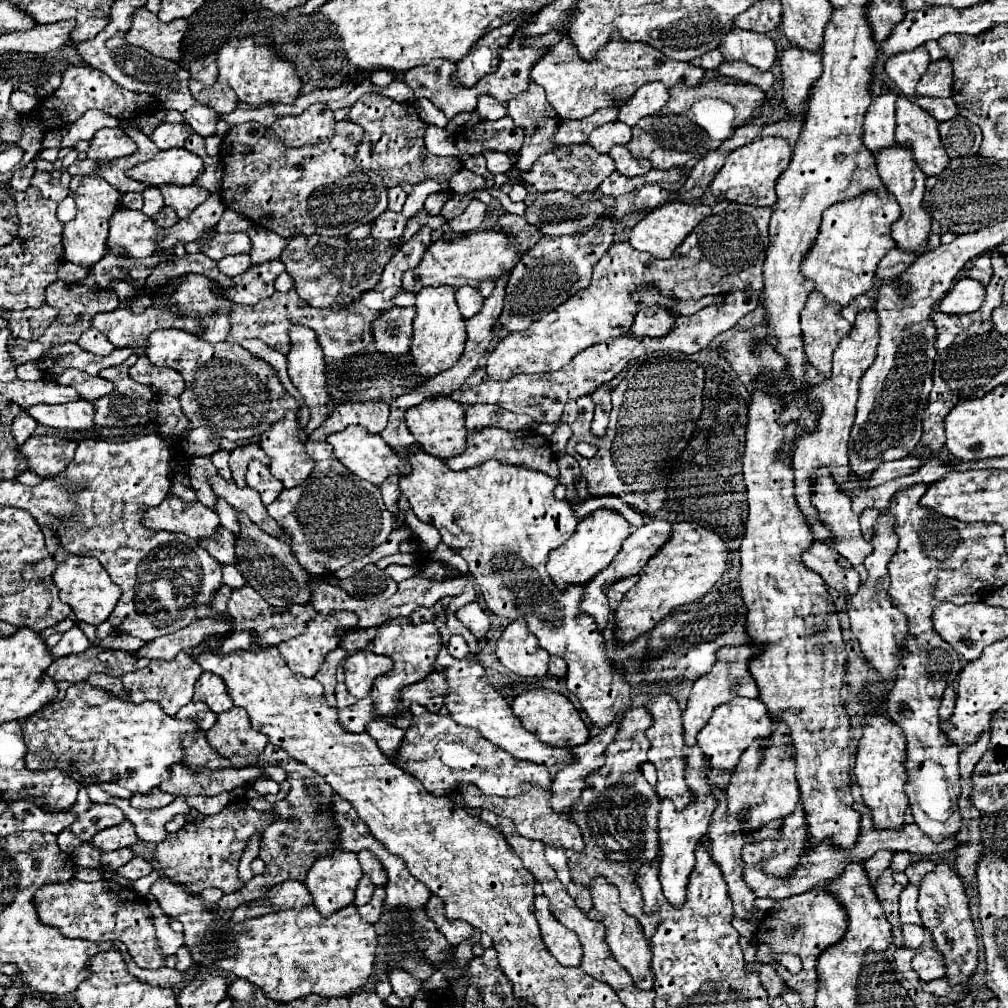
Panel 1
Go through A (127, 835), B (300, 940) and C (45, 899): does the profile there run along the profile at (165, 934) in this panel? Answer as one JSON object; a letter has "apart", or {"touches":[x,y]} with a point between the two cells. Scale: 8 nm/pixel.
{"A":"apart","B":{"touches":[159,905]},"C":{"touches":[154,927]}}

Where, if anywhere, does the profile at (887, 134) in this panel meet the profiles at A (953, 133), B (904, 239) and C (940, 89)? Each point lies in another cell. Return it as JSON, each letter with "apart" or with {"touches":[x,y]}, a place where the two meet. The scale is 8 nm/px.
{"A":"apart","B":{"touches":[886,147]},"C":"apart"}

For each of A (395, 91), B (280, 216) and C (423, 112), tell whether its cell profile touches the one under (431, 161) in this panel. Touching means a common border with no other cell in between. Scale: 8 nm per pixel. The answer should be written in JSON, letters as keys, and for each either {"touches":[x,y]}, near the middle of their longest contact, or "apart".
{"A":{"touches":[393,99]},"B":{"touches":[357,149]},"C":{"touches":[417,115]}}

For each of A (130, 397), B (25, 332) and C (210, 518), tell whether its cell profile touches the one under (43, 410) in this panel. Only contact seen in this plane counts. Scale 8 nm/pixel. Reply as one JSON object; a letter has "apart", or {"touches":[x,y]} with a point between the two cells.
{"A":{"touches":[94,414]},"B":"apart","C":"apart"}

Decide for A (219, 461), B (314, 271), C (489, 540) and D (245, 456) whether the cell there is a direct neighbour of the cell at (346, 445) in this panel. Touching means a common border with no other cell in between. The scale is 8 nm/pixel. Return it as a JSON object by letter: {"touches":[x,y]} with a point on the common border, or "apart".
{"A":"apart","B":"apart","C":{"touches":[409,462]},"D":"apart"}

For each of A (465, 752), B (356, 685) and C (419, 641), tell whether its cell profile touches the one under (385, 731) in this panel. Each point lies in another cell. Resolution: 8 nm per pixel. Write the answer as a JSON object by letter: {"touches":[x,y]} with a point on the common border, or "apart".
{"A":{"touches":[400,744]},"B":"apart","C":{"touches":[391,723]}}

